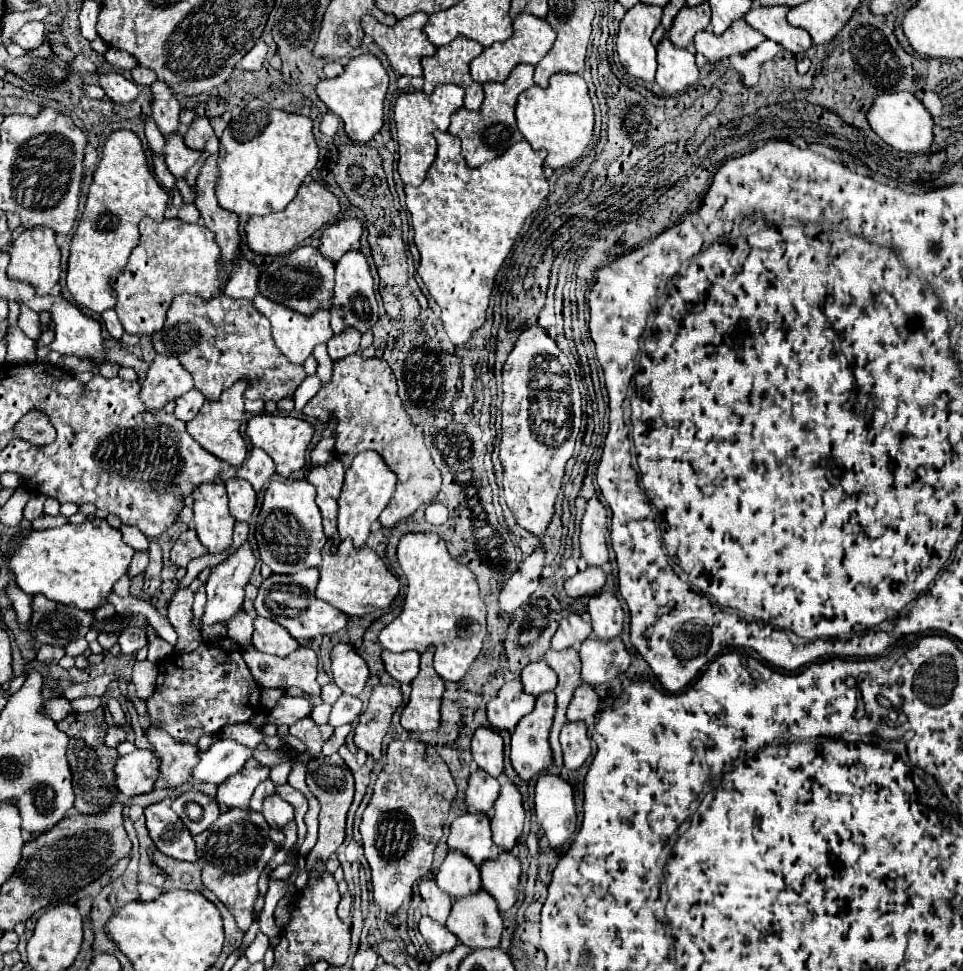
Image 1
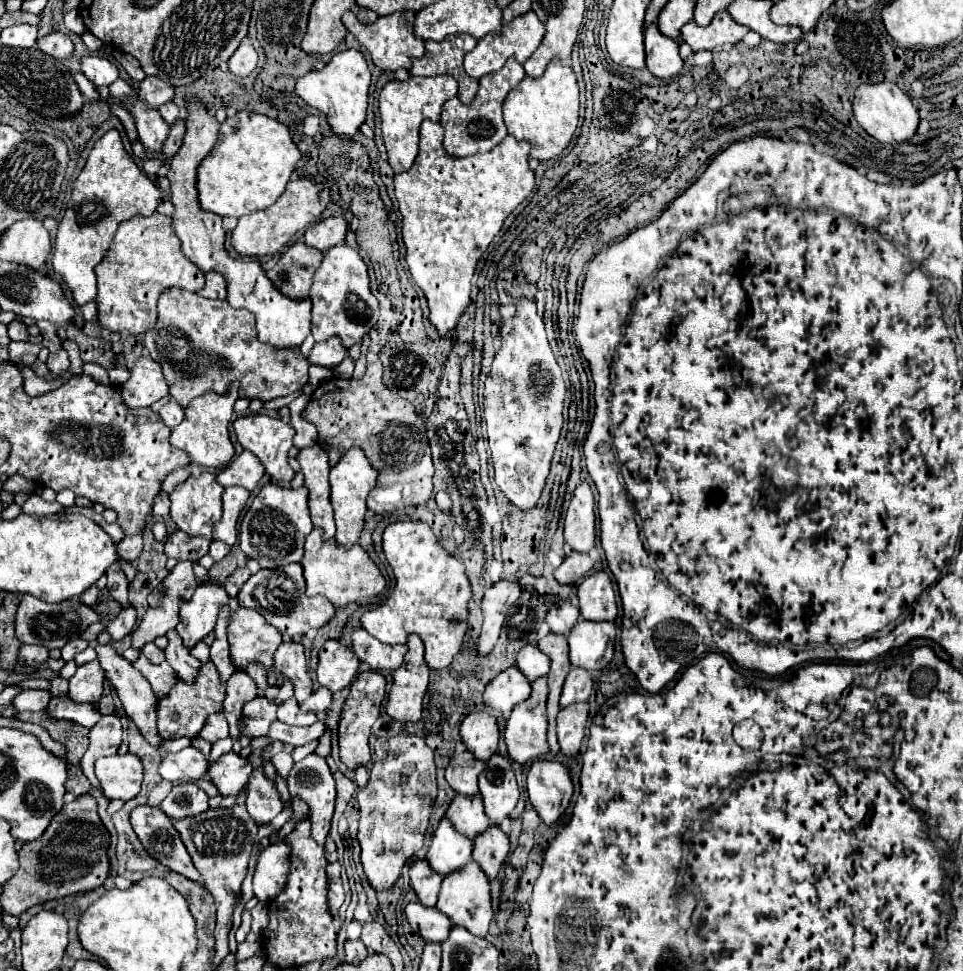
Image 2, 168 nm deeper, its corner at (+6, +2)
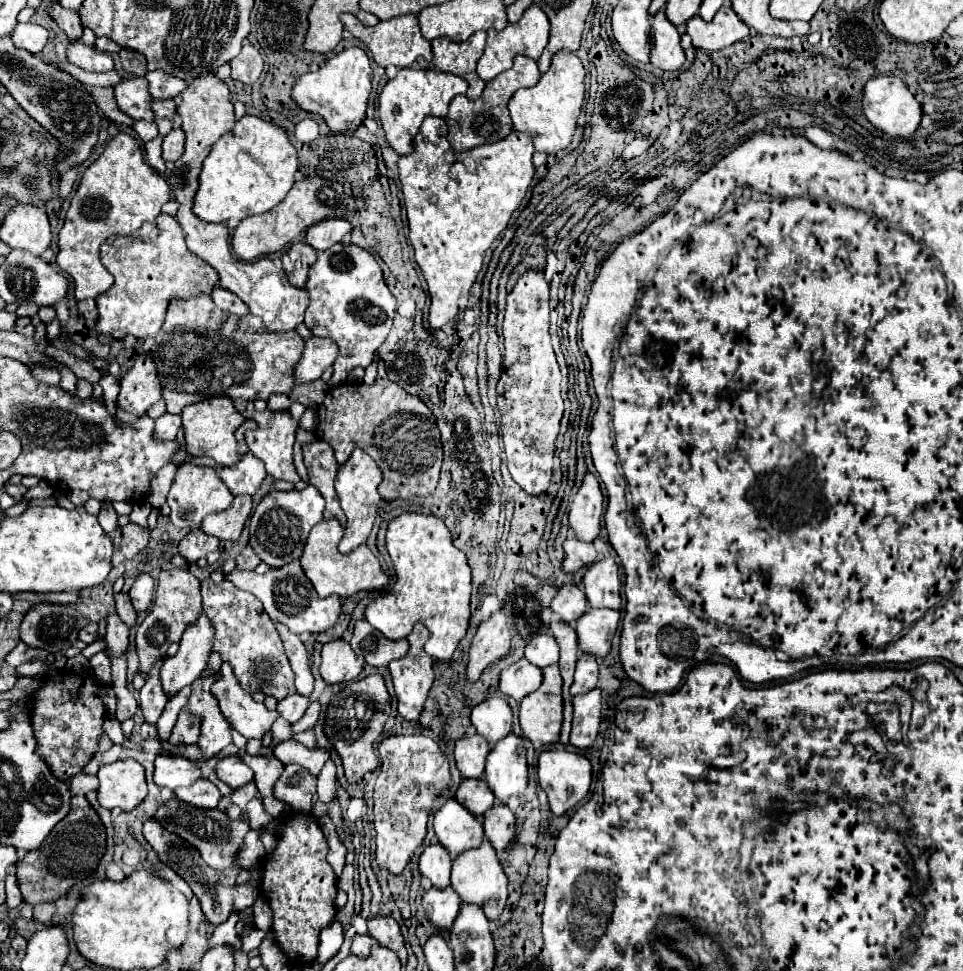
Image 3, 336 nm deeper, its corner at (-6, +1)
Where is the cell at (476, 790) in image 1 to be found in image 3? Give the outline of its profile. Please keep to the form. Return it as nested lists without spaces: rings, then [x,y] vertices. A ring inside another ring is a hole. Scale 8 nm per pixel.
[[[480,734],[458,738],[454,748],[454,758],[462,776],[466,778],[482,776],[488,752],[490,752],[490,744]]]

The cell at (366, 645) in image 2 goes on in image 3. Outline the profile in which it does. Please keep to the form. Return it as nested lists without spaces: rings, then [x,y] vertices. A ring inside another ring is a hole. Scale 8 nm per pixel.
[[[366,620],[354,624],[350,646],[356,654],[362,654],[370,666],[388,666],[392,660],[398,660],[408,652],[408,640],[388,640]]]

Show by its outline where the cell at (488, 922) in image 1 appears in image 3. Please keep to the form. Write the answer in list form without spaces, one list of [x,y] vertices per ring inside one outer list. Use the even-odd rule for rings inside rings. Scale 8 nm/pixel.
[[[488,840],[484,844],[480,844],[480,848],[472,848],[468,852],[462,852],[460,856],[454,858],[454,864],[452,864],[452,888],[460,894],[462,902],[466,904],[480,904],[486,918],[490,922],[494,922],[500,912],[504,910],[504,904],[506,904],[506,874],[502,870],[502,864],[498,860],[498,854],[496,850],[488,844]]]

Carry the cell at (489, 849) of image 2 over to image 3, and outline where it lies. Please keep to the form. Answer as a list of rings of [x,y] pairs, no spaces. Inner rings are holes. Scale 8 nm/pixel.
[[[496,802],[486,814],[484,814],[484,832],[490,844],[498,850],[504,852],[512,846],[512,838],[516,834],[516,816],[514,812],[506,806]]]

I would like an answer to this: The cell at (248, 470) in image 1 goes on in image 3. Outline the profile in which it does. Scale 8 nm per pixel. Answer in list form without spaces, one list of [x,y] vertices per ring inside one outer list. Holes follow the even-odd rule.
[[[248,452],[236,464],[224,466],[220,470],[220,478],[234,496],[238,494],[252,496],[260,488],[262,480],[266,478],[266,470],[264,470],[264,464]]]

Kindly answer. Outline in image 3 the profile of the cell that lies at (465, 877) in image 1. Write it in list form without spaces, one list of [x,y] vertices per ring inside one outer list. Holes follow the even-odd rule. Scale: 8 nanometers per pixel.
[[[450,798],[434,812],[434,830],[440,844],[452,854],[460,854],[484,842],[482,822],[458,804],[456,798]]]

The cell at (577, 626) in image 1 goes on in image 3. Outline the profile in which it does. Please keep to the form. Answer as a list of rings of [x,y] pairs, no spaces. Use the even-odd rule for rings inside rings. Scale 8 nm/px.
[[[564,584],[558,588],[550,608],[558,614],[560,620],[574,626],[576,620],[586,612],[588,600],[586,600],[586,594],[576,584]]]

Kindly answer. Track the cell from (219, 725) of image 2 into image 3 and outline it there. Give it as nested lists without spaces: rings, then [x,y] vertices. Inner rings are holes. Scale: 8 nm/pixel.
[[[218,674],[208,678],[196,678],[192,682],[192,694],[188,700],[188,710],[200,718],[200,736],[196,740],[196,746],[204,754],[204,758],[218,756],[222,748],[232,744],[232,734],[228,722],[224,722],[224,716],[218,710],[216,698],[210,694],[210,686],[218,680]]]

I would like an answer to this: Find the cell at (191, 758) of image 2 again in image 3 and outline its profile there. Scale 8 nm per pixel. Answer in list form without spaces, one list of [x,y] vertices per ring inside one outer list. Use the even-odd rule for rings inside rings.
[[[158,756],[154,760],[154,784],[160,788],[178,788],[188,786],[198,780],[202,772],[188,760],[178,756]]]

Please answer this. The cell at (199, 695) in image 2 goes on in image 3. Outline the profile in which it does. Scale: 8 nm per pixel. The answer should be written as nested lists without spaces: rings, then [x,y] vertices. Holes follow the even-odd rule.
[[[184,708],[178,714],[178,720],[172,728],[172,734],[168,738],[170,744],[174,746],[186,746],[186,744],[194,744],[198,734],[200,734],[200,720],[196,716],[192,716],[190,712],[186,712],[188,708]]]

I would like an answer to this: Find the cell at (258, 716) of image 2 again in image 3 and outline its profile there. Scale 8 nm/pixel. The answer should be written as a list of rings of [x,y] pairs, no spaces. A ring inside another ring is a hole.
[[[222,664],[220,680],[212,684],[212,696],[218,700],[220,712],[224,714],[224,720],[230,724],[230,728],[248,740],[260,740],[280,716],[276,710],[268,710],[264,704],[254,702],[252,696],[240,688],[230,664]]]

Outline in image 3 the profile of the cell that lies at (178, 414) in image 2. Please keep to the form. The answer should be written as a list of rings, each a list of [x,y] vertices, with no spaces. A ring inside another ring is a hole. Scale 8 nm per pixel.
[[[168,412],[162,414],[156,420],[156,424],[154,424],[154,436],[156,436],[156,440],[174,440],[180,424],[182,424],[180,416],[174,416],[174,414],[168,414]]]

